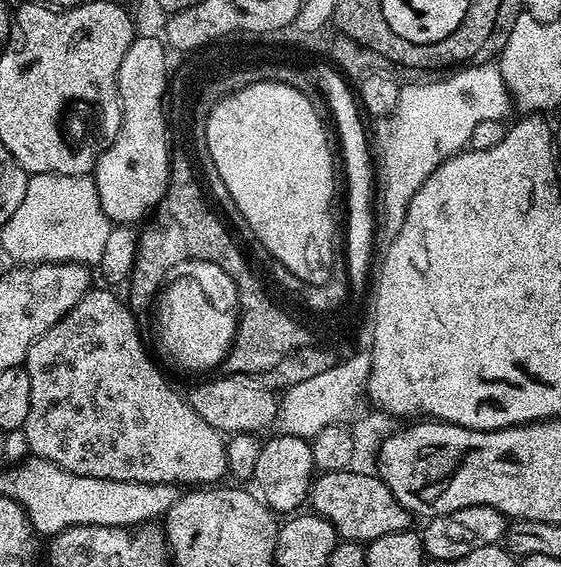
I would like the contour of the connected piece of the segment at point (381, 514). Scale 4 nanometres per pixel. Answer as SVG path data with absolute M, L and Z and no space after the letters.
M347 468L343 471L321 473L314 480L311 490L312 512L329 518L337 529L338 538L368 543L412 526L414 515L396 501L380 477L372 472L353 472L352 468Z

